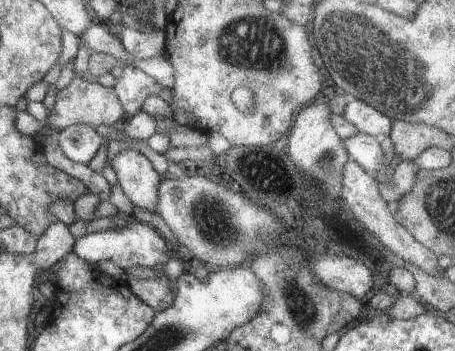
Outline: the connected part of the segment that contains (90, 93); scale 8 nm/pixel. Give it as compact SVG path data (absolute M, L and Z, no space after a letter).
M74 76L70 84L56 94L54 108L48 116L49 126L65 129L70 125L90 125L93 127L110 126L118 128L125 120L126 114L118 99L114 87L105 87L93 79L86 80Z

